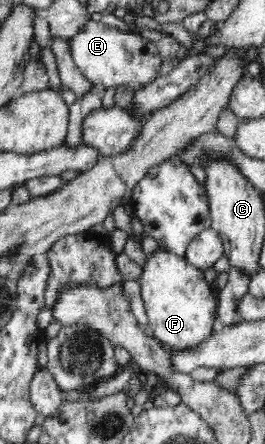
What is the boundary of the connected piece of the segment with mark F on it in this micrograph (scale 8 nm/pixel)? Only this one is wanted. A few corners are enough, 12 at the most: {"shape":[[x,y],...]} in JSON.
{"shape":[[159,249],[140,293],[153,337],[196,351],[218,322],[203,271]]}

